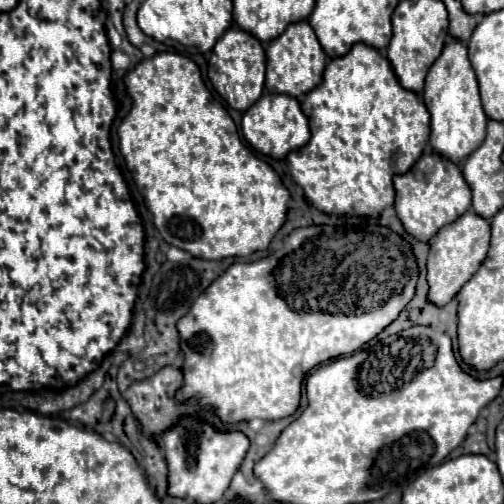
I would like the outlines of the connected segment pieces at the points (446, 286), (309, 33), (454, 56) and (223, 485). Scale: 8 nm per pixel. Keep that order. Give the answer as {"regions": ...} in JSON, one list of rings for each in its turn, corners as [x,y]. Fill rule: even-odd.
{"regions":[[[[468,211],[452,225],[440,229],[440,233],[430,241],[430,255],[426,261],[426,279],[428,279],[428,301],[436,307],[446,305],[452,301],[462,285],[472,279],[478,271],[480,263],[484,261],[490,245],[490,221],[482,219],[480,215]]],[[[308,21],[292,23],[280,37],[270,41],[266,49],[266,89],[270,93],[282,93],[290,97],[302,97],[312,87],[320,85],[322,71],[326,67],[326,53],[322,51]]],[[[450,37],[446,41],[442,55],[436,59],[432,69],[428,71],[422,99],[430,113],[430,127],[432,127],[430,145],[432,145],[434,153],[438,153],[440,157],[444,157],[452,163],[460,163],[476,147],[480,147],[480,143],[484,141],[484,135],[486,135],[488,117],[480,103],[478,81],[476,81],[470,61],[468,61],[468,51],[458,39]]],[[[184,417],[180,425],[162,435],[162,447],[166,453],[166,463],[170,455],[168,495],[192,499],[196,503],[216,503],[222,499],[248,451],[248,437],[240,431],[216,431],[208,423],[198,423],[190,417]]]]}

